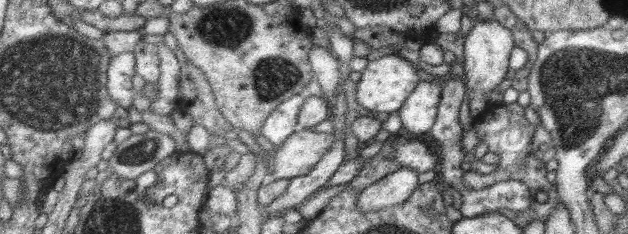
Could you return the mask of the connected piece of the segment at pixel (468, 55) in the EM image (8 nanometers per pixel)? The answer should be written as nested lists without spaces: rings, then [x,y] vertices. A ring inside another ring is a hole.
[[[474,19],[474,25],[463,40],[463,70],[465,74],[465,97],[469,114],[476,119],[486,110],[487,92],[494,90],[508,72],[508,61],[513,47],[512,33],[496,21]]]

